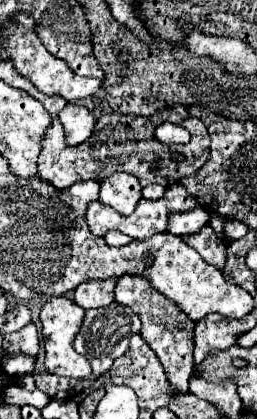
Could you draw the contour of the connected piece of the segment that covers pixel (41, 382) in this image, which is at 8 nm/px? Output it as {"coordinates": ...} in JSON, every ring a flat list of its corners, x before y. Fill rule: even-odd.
{"coordinates":[[34,376,34,378,36,378,38,390,46,392,52,400,54,400,56,396,60,396,60,394,56,394,56,376]]}

